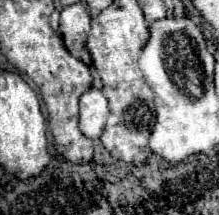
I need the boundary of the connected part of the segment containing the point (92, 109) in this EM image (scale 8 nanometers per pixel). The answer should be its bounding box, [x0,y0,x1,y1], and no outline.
[80,88,108,140]

